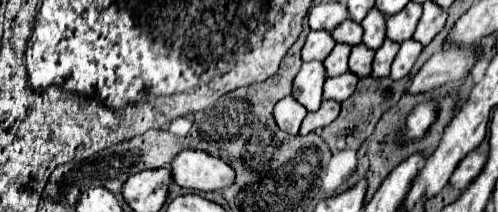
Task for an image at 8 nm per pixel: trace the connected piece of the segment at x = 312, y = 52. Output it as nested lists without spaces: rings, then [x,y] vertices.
[[[310,31],[302,47],[302,61],[324,61],[334,49],[334,39],[328,31]]]

